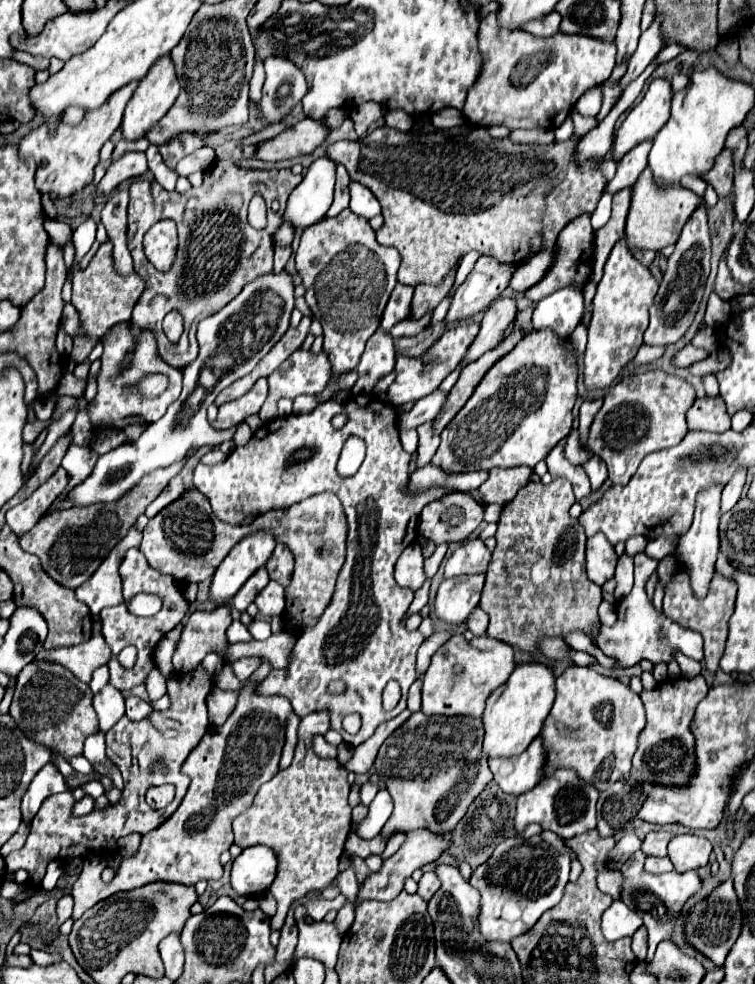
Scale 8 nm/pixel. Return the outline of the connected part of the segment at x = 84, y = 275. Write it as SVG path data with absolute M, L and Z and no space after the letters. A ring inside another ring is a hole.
M105 241L85 269L71 267L73 307L77 309L79 323L81 323L79 335L73 337L73 353L71 353L71 359L75 359L77 363L83 363L87 359L87 355L93 351L97 341L101 341L103 335L113 325L129 321L131 311L145 289L145 281L141 277L137 277L137 273L131 273L131 275L117 273L115 265L113 265L113 251L111 249L113 249L113 243Z

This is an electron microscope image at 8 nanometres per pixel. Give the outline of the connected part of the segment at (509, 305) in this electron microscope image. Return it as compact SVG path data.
M513 295L495 299L489 305L489 309L481 321L481 331L479 331L477 339L473 341L473 345L469 347L469 353L463 363L477 361L477 357L481 357L485 351L495 349L499 345L499 341L503 339L505 327L515 319L515 315L517 315L517 305L515 305Z

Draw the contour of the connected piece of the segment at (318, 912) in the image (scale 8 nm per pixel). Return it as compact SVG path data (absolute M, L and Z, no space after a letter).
M343 895L331 899L331 901L323 899L323 897L315 897L307 903L307 913L311 919L323 919L329 911L339 911L343 907L343 903L345 903Z

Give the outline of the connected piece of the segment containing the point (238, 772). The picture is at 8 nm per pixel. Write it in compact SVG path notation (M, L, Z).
M261 659L259 669L247 681L239 681L230 666L223 666L215 677L215 685L223 691L239 691L237 705L227 721L221 727L211 727L187 757L183 773L191 777L191 785L183 803L173 817L165 821L165 825L153 829L153 833L147 833L141 839L135 855L125 855L121 859L117 875L111 883L101 881L101 873L107 866L105 857L84 860L83 871L71 889L75 901L71 915L73 921L107 897L153 881L195 885L201 879L221 879L223 867L219 865L219 855L233 845L231 821L251 805L257 789L277 775L285 743L285 723L289 713L293 713L293 707L289 707L285 697L265 697L255 691L257 683L261 683L271 669L269 661Z

